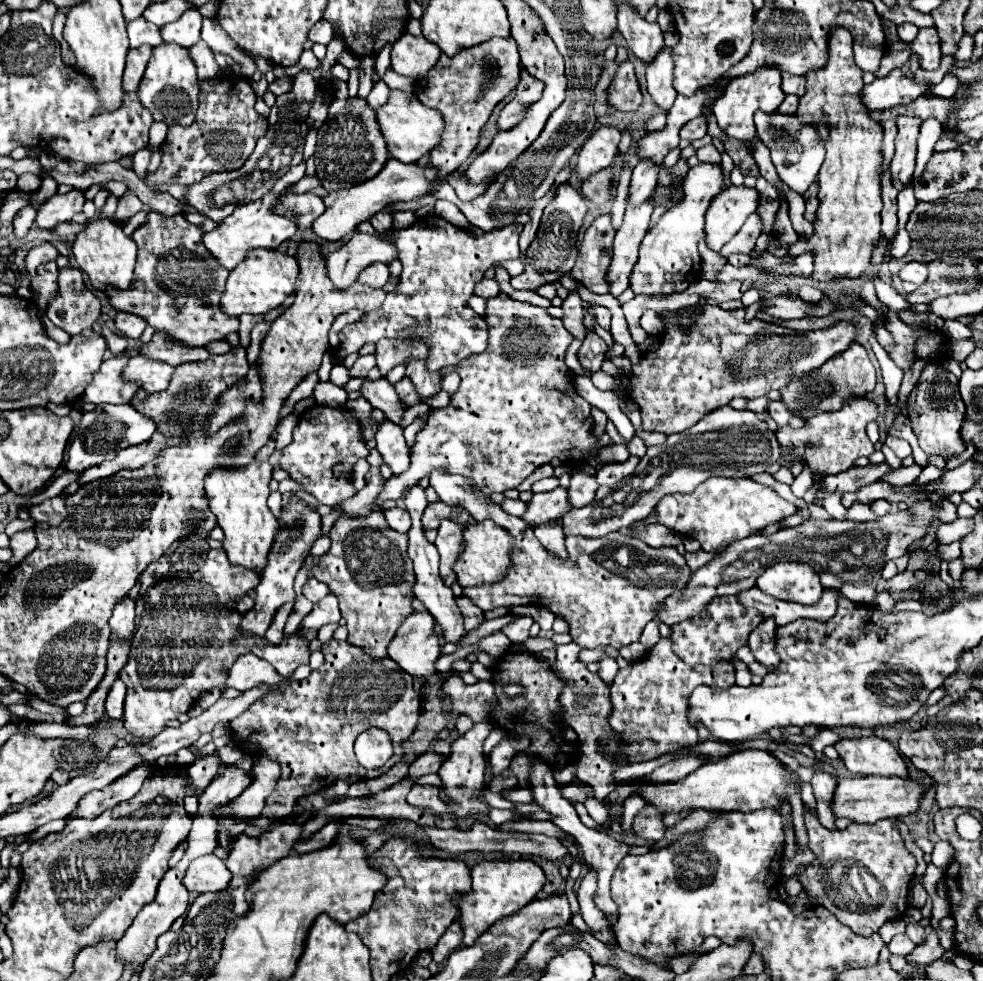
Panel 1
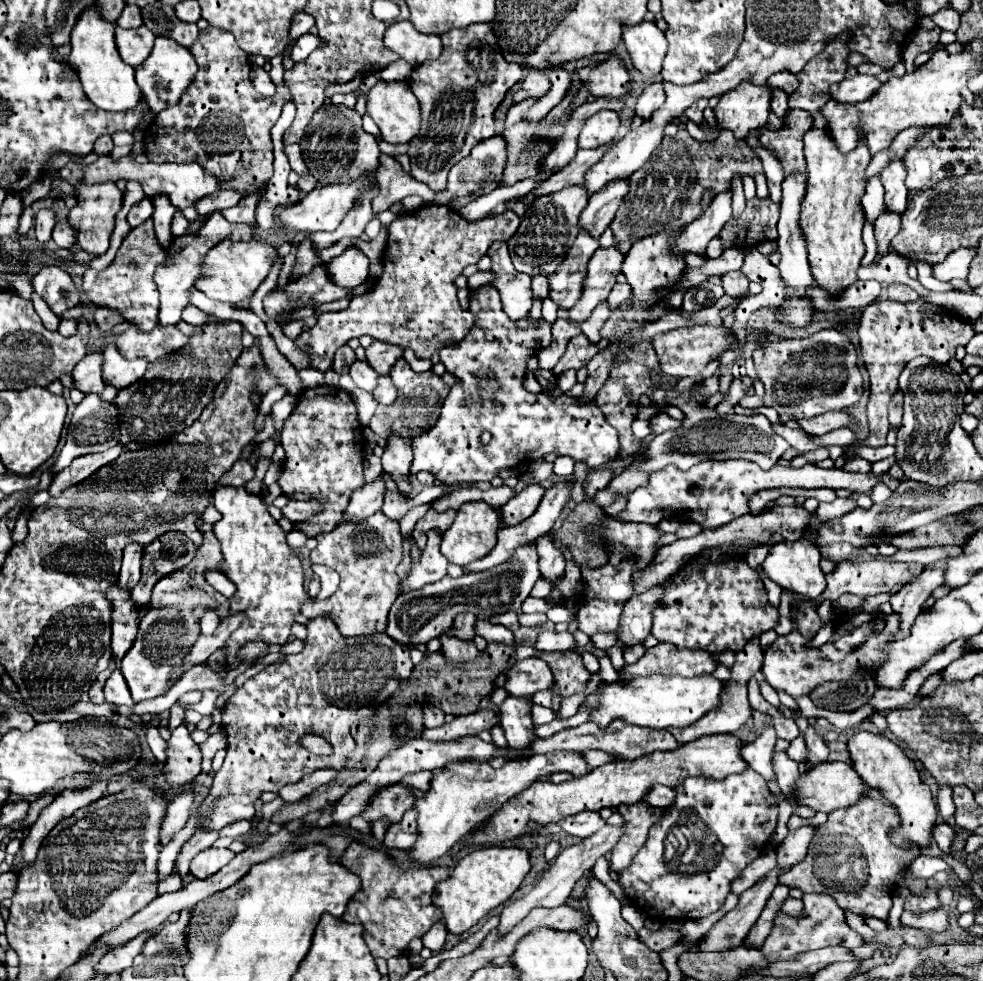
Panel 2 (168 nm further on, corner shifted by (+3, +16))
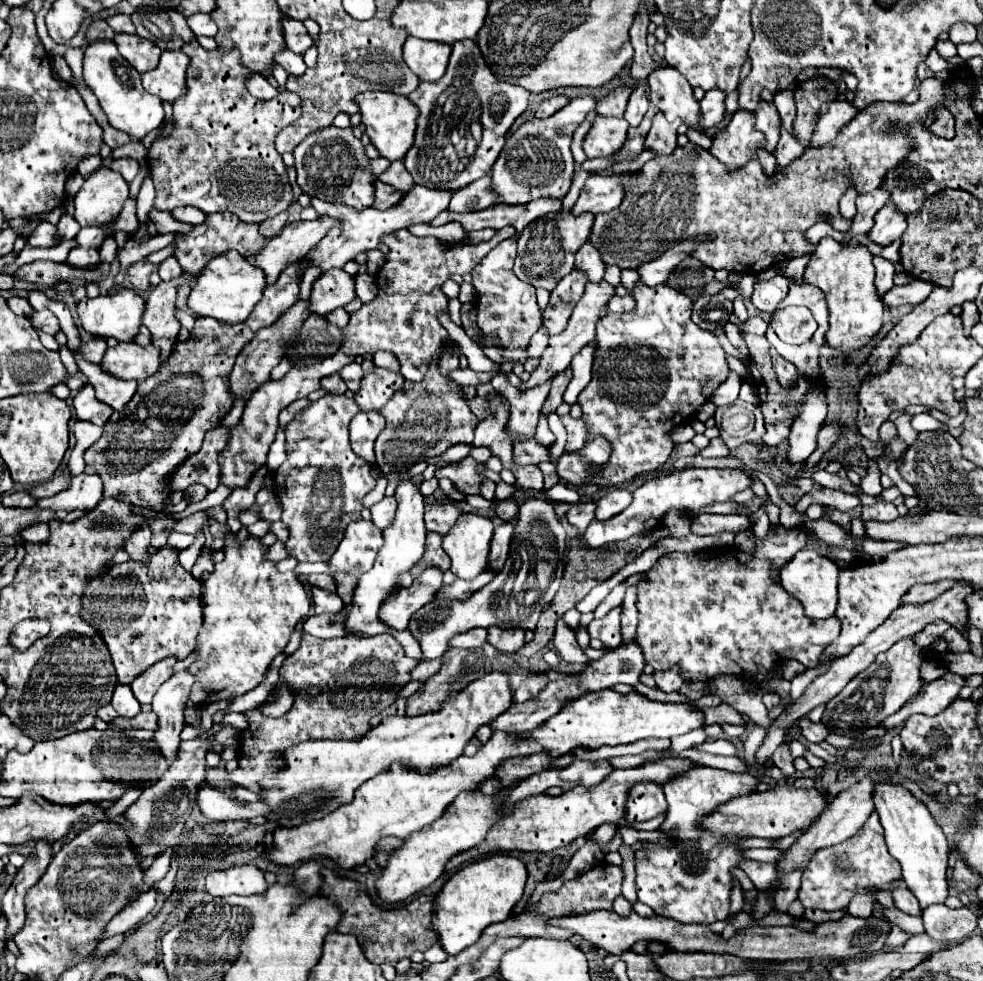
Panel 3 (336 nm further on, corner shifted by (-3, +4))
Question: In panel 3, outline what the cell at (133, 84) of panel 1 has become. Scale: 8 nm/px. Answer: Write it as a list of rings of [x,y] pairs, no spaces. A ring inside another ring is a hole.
[[[116,34],[114,38],[116,46],[118,46],[118,52],[140,72],[148,72],[152,68],[158,66],[158,60],[160,60],[160,54],[162,50],[146,40],[146,38],[140,38],[140,36],[130,36],[130,34]]]

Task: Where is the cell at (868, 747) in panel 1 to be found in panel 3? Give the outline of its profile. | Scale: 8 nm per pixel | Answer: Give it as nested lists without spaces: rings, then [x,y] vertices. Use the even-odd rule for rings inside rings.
[[[878,784],[874,790],[874,806],[886,832],[888,852],[900,862],[902,878],[908,890],[918,898],[922,908],[930,904],[942,904],[948,896],[948,842],[942,828],[936,824],[928,808],[900,784]]]

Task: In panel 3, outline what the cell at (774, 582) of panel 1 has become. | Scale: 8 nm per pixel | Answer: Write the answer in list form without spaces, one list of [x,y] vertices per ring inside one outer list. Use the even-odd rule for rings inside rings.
[[[802,550],[780,570],[780,582],[786,592],[798,598],[810,618],[826,618],[836,612],[838,604],[838,566],[814,550]]]

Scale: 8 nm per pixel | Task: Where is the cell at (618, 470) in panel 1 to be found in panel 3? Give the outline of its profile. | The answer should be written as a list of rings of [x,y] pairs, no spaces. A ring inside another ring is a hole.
[[[588,500],[586,504],[574,504],[566,516],[568,516],[570,524],[574,524],[578,528],[578,532],[584,532],[584,528],[594,520],[594,512],[596,512],[594,500]]]

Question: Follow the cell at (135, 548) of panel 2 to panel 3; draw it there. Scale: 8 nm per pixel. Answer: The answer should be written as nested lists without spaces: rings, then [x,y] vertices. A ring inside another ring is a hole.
[[[144,526],[140,530],[136,530],[124,544],[124,550],[128,552],[130,560],[134,562],[142,562],[142,560],[148,560],[150,558],[150,552],[148,552],[148,546],[150,546],[150,530]]]

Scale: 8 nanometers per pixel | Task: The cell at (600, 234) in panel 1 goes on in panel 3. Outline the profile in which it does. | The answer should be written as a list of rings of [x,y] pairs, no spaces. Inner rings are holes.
[[[572,270],[552,290],[552,294],[550,294],[550,306],[542,314],[544,326],[548,328],[550,336],[558,334],[558,332],[562,332],[566,328],[566,324],[570,320],[570,312],[574,310],[574,306],[578,304],[578,300],[584,294],[584,284],[586,282],[588,280],[586,280],[586,276],[582,276],[582,272]]]

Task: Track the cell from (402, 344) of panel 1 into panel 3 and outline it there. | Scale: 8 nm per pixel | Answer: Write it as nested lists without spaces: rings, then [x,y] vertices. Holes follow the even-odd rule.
[[[374,366],[370,374],[364,374],[362,386],[356,392],[354,400],[360,406],[360,410],[382,410],[384,404],[390,400],[390,396],[398,390],[402,390],[404,378],[398,372]]]

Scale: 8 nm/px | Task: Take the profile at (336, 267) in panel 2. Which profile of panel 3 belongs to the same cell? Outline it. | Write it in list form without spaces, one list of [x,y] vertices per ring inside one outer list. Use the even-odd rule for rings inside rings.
[[[344,270],[322,272],[312,286],[312,312],[328,314],[340,306],[346,306],[356,298],[356,276],[350,276]]]

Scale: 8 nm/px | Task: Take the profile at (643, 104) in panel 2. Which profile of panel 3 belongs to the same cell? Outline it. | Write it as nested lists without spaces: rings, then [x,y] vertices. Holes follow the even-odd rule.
[[[656,112],[652,118],[652,128],[646,136],[646,148],[652,148],[656,154],[670,154],[676,148],[676,130],[682,120],[668,122],[662,112]]]

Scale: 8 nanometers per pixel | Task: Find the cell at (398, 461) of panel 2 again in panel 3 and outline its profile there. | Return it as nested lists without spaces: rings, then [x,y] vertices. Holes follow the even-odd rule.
[[[402,480],[396,488],[396,500],[398,500],[398,512],[396,520],[392,526],[384,528],[384,546],[378,552],[378,558],[374,562],[374,568],[370,572],[362,574],[358,580],[358,586],[354,588],[354,598],[352,598],[352,610],[346,616],[346,630],[348,632],[360,632],[360,634],[382,634],[387,633],[393,636],[403,647],[408,657],[421,660],[422,651],[419,644],[412,637],[408,630],[398,631],[385,626],[378,620],[378,608],[388,600],[388,596],[398,590],[398,574],[402,570],[408,570],[414,562],[418,562],[424,554],[424,538],[426,538],[426,528],[424,528],[424,496],[420,492],[420,486],[414,480]]]

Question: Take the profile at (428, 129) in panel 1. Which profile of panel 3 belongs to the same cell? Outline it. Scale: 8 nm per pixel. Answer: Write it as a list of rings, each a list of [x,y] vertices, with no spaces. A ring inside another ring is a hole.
[[[364,92],[362,96],[356,96],[356,102],[360,104],[366,132],[380,156],[388,160],[402,160],[402,156],[406,156],[406,152],[410,150],[410,144],[414,144],[418,122],[418,110],[414,110],[414,104],[406,96],[398,96],[392,92]]]

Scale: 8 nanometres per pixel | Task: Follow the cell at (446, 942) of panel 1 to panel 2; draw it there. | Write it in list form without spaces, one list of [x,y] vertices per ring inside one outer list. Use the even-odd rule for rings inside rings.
[[[442,922],[432,924],[432,928],[422,936],[422,942],[426,948],[430,948],[432,952],[440,952],[444,948],[444,940],[446,940],[446,928]]]

